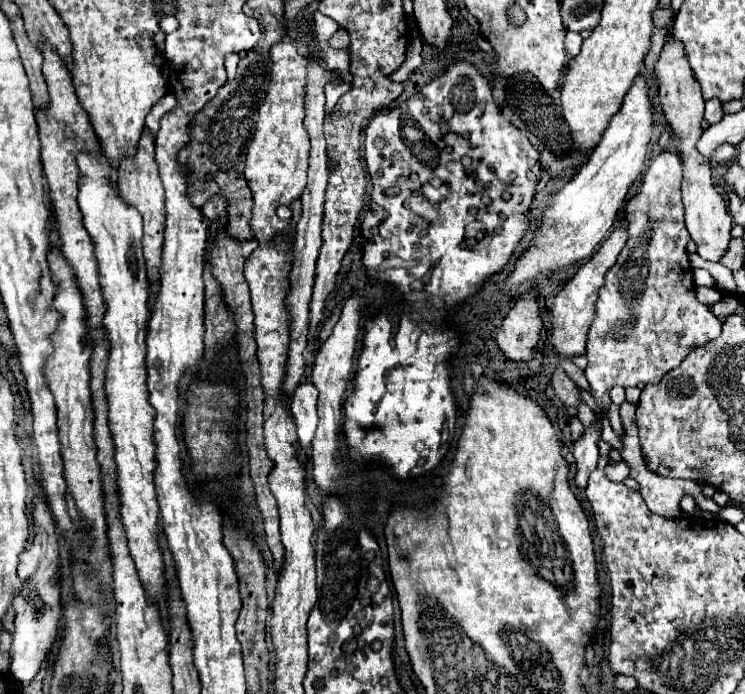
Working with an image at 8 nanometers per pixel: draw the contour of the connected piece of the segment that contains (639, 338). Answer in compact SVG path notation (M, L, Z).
M665 150L665 152L661 152L657 158L653 158L649 170L645 172L645 178L643 178L643 184L641 184L641 188L639 188L639 194L635 194L635 196L625 204L625 228L627 228L627 236L629 236L629 238L627 238L627 244L625 244L621 256L617 258L617 262L613 264L613 268L607 272L603 286L599 288L599 298L597 298L597 302L595 302L595 318L593 318L593 324L591 324L589 334L587 334L589 340L587 340L587 352L585 352L585 356L587 356L589 364L587 364L585 374L587 374L587 380L589 380L591 390L593 390L591 394L593 394L593 398L597 400L597 406L601 408L601 412L605 412L605 408L611 404L611 400L609 400L609 390L611 390L613 386L623 386L623 388L627 388L627 386L639 386L641 382L643 382L643 384L659 384L661 378L663 378L669 370L677 368L695 348L705 346L707 342L711 342L713 338L717 338L717 336L721 334L721 322L713 316L713 312L711 312L705 304L701 304L701 302L695 298L695 284L693 284L693 274L691 274L693 268L691 268L691 262L689 262L689 256L687 256L687 250L685 250L685 246L687 246L687 242L689 242L689 232L687 232L685 222L683 222L683 202L681 202L681 190L679 190L681 172L683 172L683 166L681 166L681 154L679 154L679 150Z

